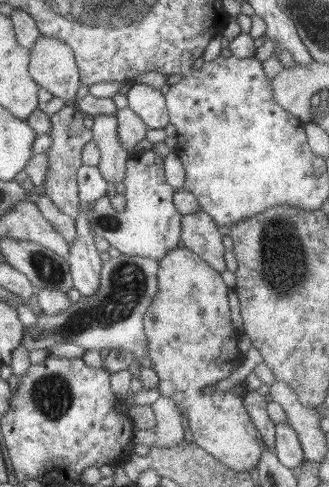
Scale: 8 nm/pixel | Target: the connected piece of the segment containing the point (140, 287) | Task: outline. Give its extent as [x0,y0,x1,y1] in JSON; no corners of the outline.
[23,253,159,361]

